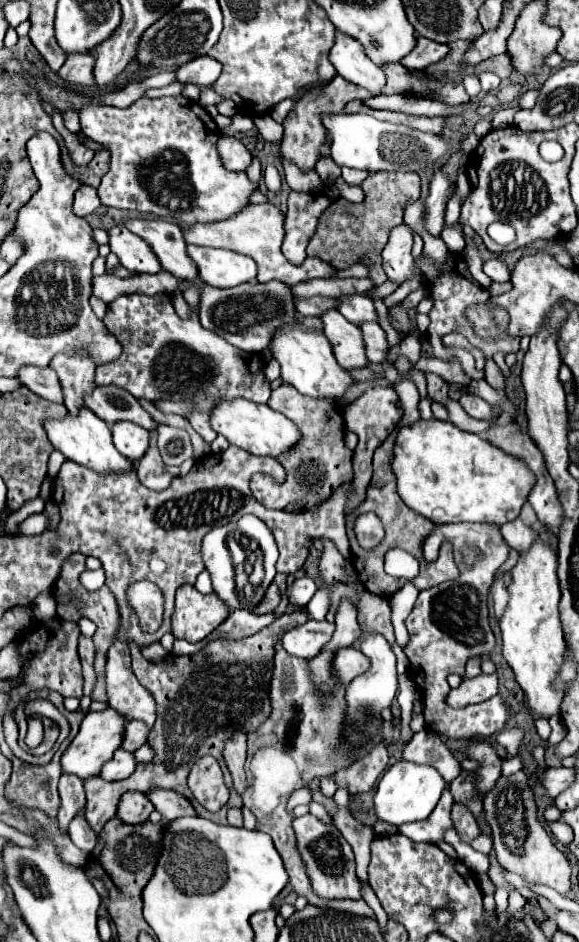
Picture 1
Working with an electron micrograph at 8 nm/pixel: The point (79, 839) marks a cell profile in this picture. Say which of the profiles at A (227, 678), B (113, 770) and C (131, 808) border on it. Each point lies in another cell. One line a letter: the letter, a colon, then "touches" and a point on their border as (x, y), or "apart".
A: touches (90, 825)
B: apart
C: apart

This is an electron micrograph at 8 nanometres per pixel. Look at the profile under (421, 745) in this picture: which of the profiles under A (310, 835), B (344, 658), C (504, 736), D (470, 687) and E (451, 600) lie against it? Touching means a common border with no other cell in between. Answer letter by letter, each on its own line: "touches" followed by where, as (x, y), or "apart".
A: apart
B: apart
C: apart
D: apart
E: touches (435, 733)

